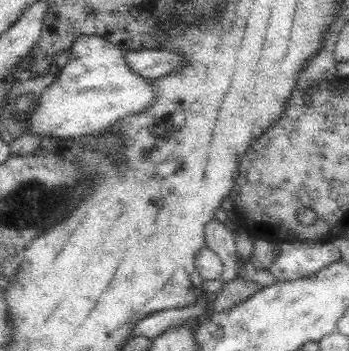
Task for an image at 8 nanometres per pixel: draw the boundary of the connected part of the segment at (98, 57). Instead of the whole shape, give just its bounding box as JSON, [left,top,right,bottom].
[27,37,159,139]

